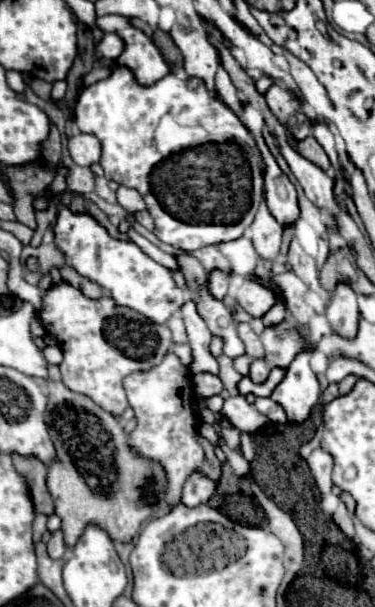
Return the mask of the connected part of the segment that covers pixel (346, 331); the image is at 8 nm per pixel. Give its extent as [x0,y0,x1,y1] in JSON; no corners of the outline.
[327,283,359,337]

